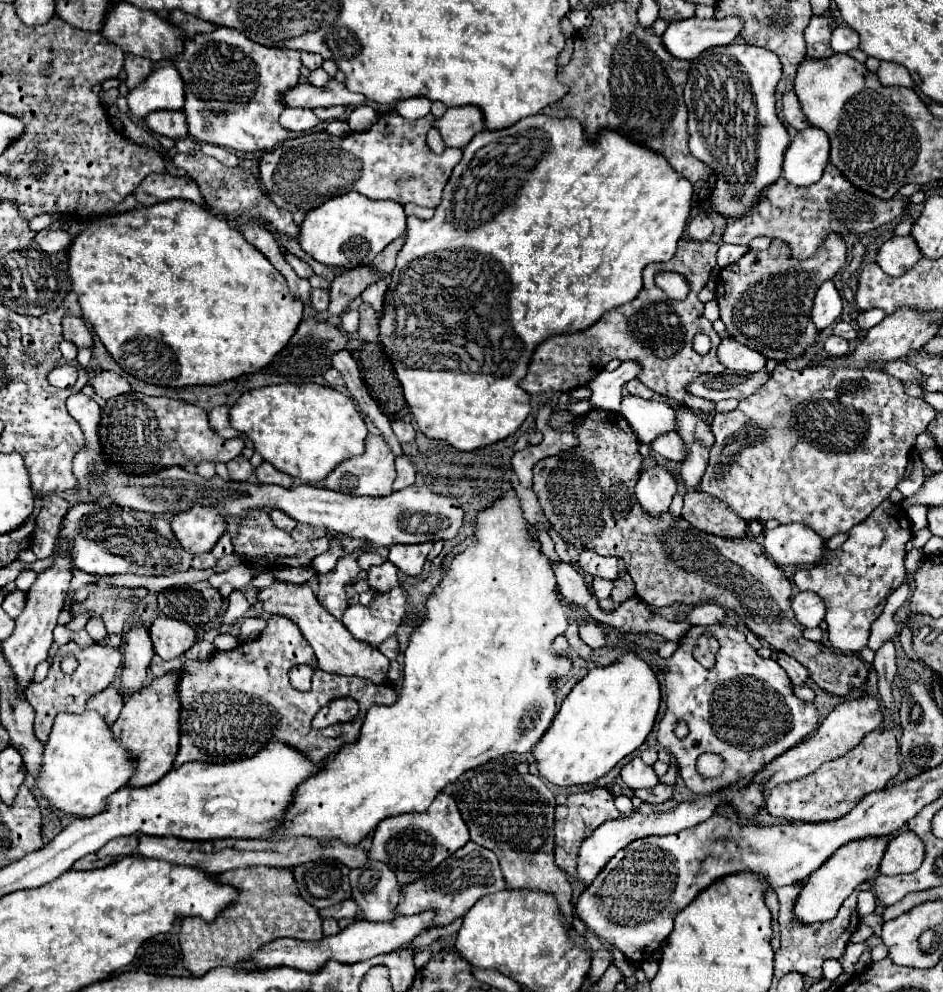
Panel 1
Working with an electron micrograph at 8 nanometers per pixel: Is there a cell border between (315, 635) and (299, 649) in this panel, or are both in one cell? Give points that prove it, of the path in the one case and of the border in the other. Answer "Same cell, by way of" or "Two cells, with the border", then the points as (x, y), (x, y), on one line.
Two cells, with the border (267, 616), (284, 616), (292, 620), (302, 630), (305, 640), (309, 642), (311, 648), (315, 651), (318, 667), (321, 670), (352, 676)

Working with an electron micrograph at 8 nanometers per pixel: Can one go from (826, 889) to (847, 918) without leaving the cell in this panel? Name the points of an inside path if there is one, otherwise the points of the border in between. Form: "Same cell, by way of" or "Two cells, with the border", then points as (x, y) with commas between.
Two cells, with the border (792, 900), (791, 918), (794, 918), (797, 922), (801, 924), (828, 922), (837, 916), (843, 902), (859, 884), (870, 882)

